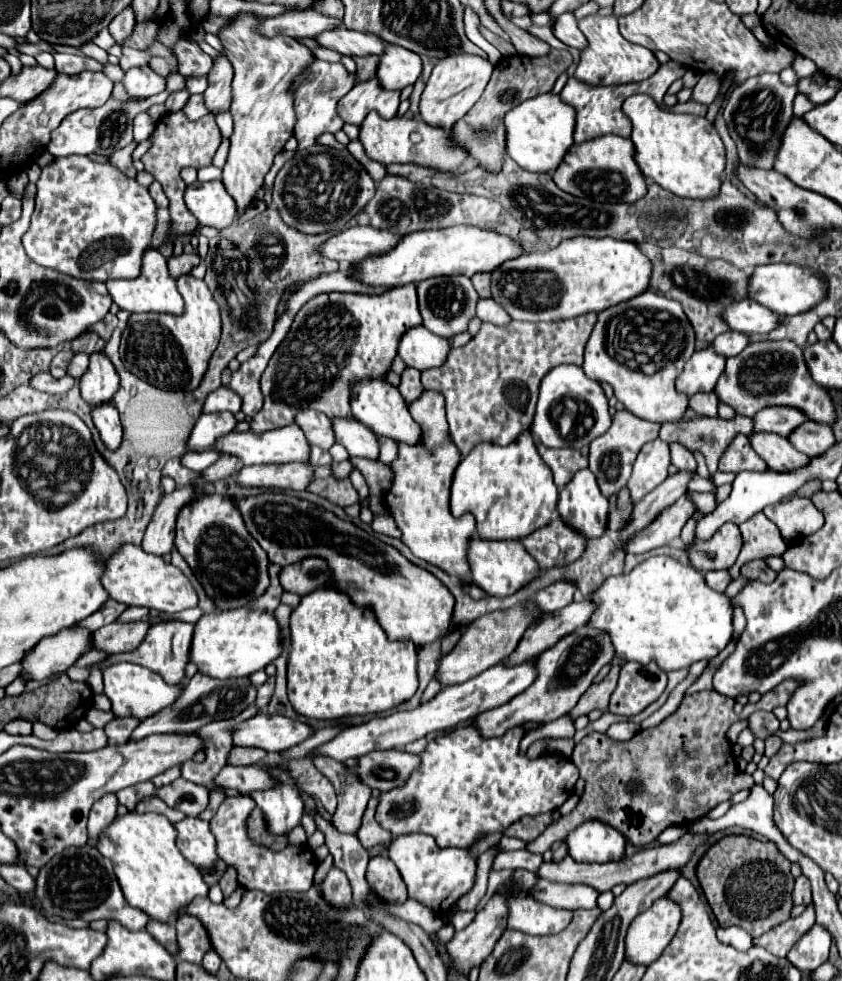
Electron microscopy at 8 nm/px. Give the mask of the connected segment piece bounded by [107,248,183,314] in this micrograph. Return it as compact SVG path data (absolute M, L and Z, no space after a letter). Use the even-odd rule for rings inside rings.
M149 248L141 258L141 276L133 280L107 280L107 290L113 302L127 312L183 312L183 298L177 292L175 280L167 272L167 258L159 254L155 248Z

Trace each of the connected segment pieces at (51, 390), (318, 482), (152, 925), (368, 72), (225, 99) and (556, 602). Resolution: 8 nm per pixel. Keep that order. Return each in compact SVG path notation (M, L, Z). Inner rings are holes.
M39 372L37 376L33 376L33 380L29 380L29 386L39 390L39 392L47 392L47 394L63 394L67 392L73 384L77 384L75 378L65 376L61 380L55 380L49 372Z
M319 466L313 468L313 480L309 482L309 492L337 504L337 506L351 506L359 502L359 494L353 488L353 484L349 482L349 478L345 480L335 480L331 476L331 468L329 466Z
M149 920L147 928L145 928L169 954L177 956L179 952L179 944L175 938L175 926L167 924L167 922L159 922L159 920Z
M357 56L353 58L355 64L357 64L357 80L363 82L363 80L369 80L369 78L375 78L377 74L377 64L379 64L379 56Z
M219 54L219 58L213 60L213 66L207 76L209 76L209 86L203 92L205 106L213 114L227 110L231 106L231 98L233 98L233 94L231 94L233 66L229 64L229 60L223 54Z
M557 580L551 586L539 590L533 600L539 604L539 608L549 614L555 610L561 610L563 606L569 606L573 602L573 594L577 592L577 584L573 580Z

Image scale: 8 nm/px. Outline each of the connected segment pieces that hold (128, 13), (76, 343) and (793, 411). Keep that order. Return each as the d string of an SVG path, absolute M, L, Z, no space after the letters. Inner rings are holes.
M129 6L129 8L125 8L123 12L119 12L119 14L111 20L109 32L111 32L113 40L123 46L123 40L131 38L135 26L137 26L137 16L135 16L135 10Z
M87 332L75 340L71 340L71 350L73 352L85 352L85 354L93 354L93 352L99 352L103 350L105 346L105 340L101 340L97 334L93 332Z
M763 408L755 416L755 432L775 432L787 436L795 430L803 420L807 420L805 412L797 408Z

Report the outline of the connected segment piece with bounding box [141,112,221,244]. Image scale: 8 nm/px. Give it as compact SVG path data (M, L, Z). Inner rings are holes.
M169 112L157 122L157 126L155 126L153 134L149 136L149 140L151 140L151 148L143 154L141 162L145 166L145 172L149 172L163 186L163 192L169 198L171 232L165 238L165 244L167 244L167 242L175 242L181 234L193 232L197 228L197 218L185 206L185 200L183 200L185 188L183 188L183 180L181 180L179 174L187 166L193 166L193 168L209 166L213 156L215 156L215 150L221 144L221 132L215 124L213 114L207 114L207 116L191 122L191 120L185 118L183 112Z

